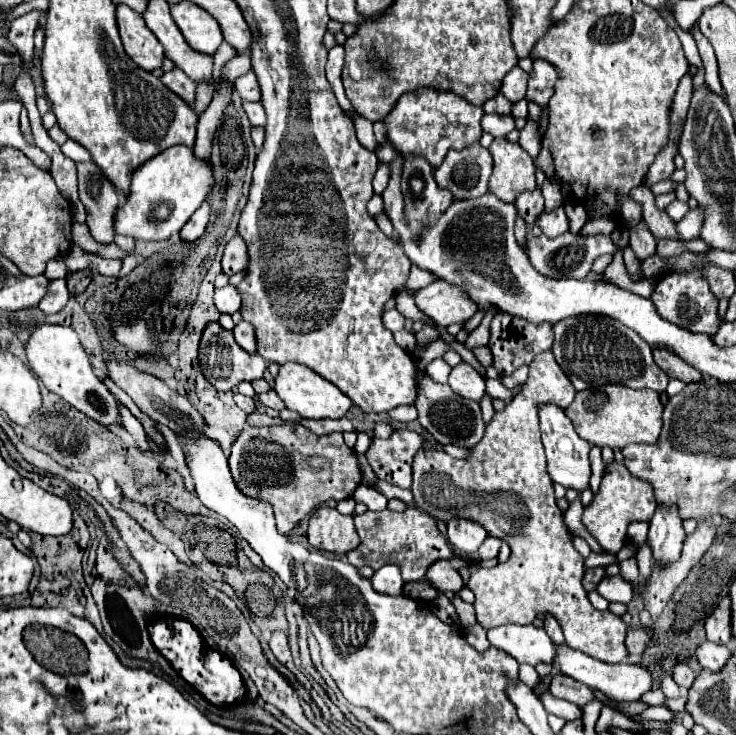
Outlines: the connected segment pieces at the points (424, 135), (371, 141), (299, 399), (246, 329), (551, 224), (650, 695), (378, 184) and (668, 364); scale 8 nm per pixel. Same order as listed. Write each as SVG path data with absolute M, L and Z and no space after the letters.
M417 89L403 93L395 103L395 109L383 119L387 129L387 139L401 155L425 157L433 167L437 167L449 149L463 149L481 137L481 117L483 109L471 105L455 93L443 93L435 89Z
M357 117L357 119L353 119L353 121L355 121L355 129L357 129L357 139L359 139L359 143L361 143L365 149L377 153L379 143L377 143L377 139L375 139L375 135L373 135L373 123L367 121L365 117Z
M285 363L279 367L279 375L275 377L275 385L273 391L283 399L285 407L289 411L299 413L305 419L341 419L349 407L353 405L333 383L329 383L327 379L323 379L319 373L315 373L313 369L301 365L301 363Z
M241 321L235 325L233 329L235 333L235 341L247 351L247 353L255 353L257 345L255 345L255 329L251 329L251 323L247 321Z
M559 207L551 213L541 213L537 219L537 225L541 227L545 237L553 239L553 237L559 237L559 235L569 231L569 217L565 215L563 207Z
M660 689L655 691L648 691L640 697L640 700L647 706L658 706L668 709L665 702L665 695L663 692L661 692Z
M381 163L377 173L375 173L375 179L373 179L373 189L375 189L377 195L383 193L383 189L387 187L387 181L389 181L389 165Z
M655 351L655 363L659 363L659 367L671 377L671 379L679 379L683 383L695 383L695 381L703 381L703 375L693 369L691 365L687 365L685 361L681 361L679 357L667 353L667 351Z

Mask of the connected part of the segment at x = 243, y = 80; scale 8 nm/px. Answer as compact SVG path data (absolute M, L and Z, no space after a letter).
M249 69L245 75L237 77L235 89L237 89L237 93L239 93L245 101L259 101L259 99L261 99L259 83L257 83L257 77L255 77L253 69Z

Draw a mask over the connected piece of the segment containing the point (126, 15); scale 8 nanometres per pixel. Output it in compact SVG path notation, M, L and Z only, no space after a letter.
M117 5L117 25L125 53L145 71L161 67L163 47L153 31L145 25L143 17L127 5Z

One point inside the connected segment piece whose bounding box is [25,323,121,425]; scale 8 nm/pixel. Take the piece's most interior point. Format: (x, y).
(53, 351)

